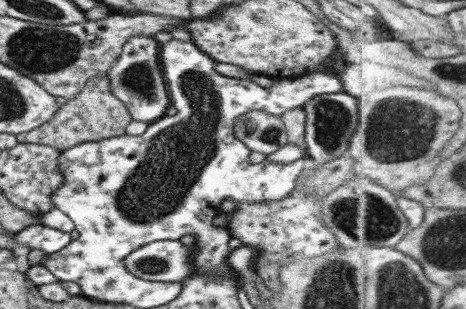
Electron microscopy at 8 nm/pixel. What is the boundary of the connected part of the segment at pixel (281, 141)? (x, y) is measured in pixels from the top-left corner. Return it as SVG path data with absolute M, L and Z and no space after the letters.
M251 110L238 118L234 134L250 151L266 156L280 150L287 143L284 121L263 110Z

